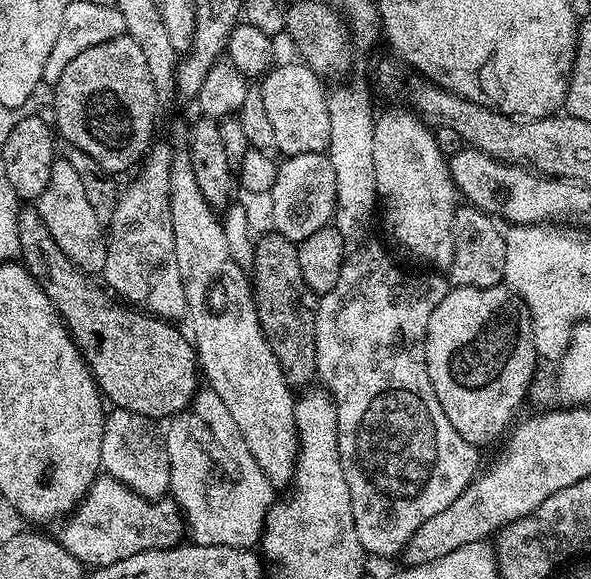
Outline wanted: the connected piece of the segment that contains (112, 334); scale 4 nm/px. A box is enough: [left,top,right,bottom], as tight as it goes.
[18,205,200,421]

